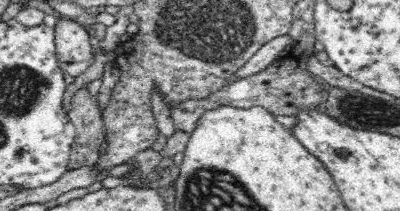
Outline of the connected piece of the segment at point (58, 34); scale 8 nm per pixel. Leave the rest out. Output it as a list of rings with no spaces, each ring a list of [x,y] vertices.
[[[64,17],[54,27],[60,68],[74,77],[81,75],[93,63],[93,39],[81,24],[81,19],[75,21]]]

